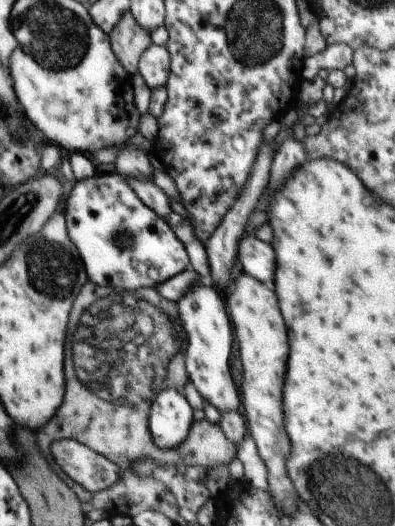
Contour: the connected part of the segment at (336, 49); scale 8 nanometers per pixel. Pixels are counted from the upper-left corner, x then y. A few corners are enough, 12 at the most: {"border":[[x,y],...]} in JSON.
{"border":[[345,43],[329,44],[305,61],[303,80],[320,69],[344,70],[354,59]]}

